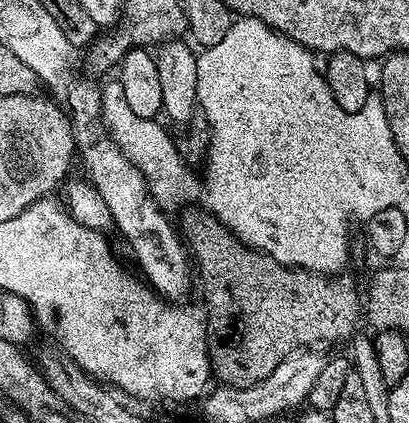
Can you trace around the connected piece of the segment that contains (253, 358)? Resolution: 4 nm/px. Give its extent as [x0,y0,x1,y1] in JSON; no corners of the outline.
[178,206,360,387]

